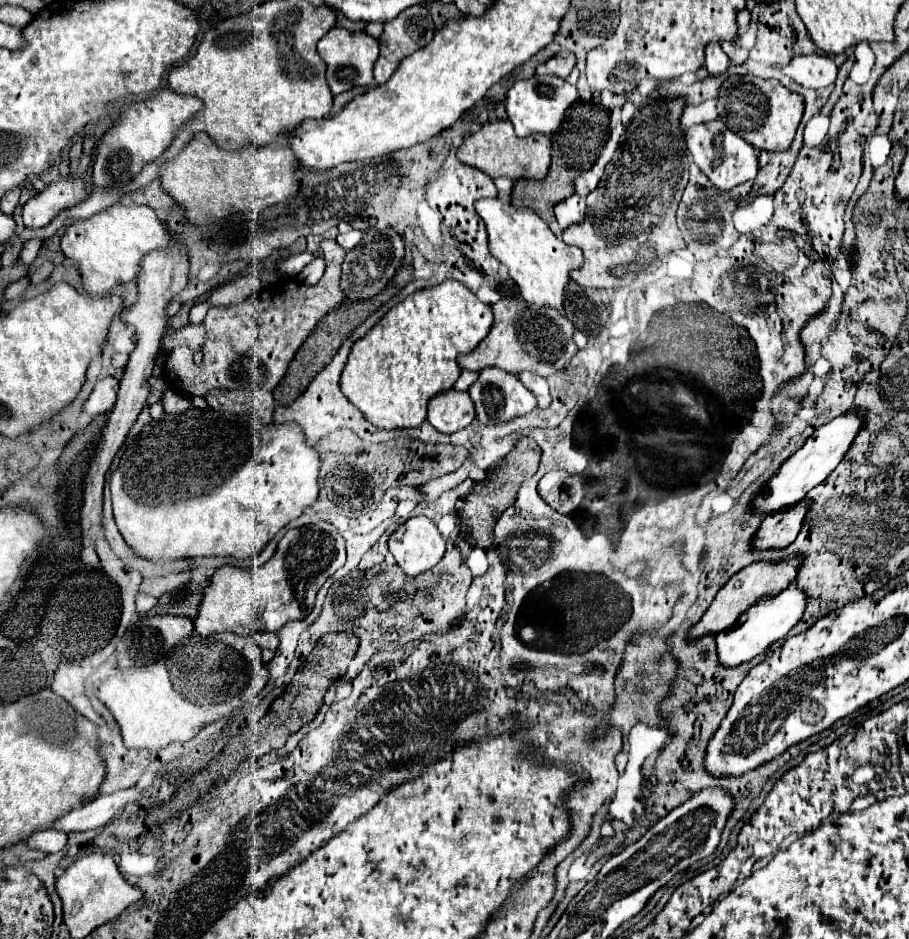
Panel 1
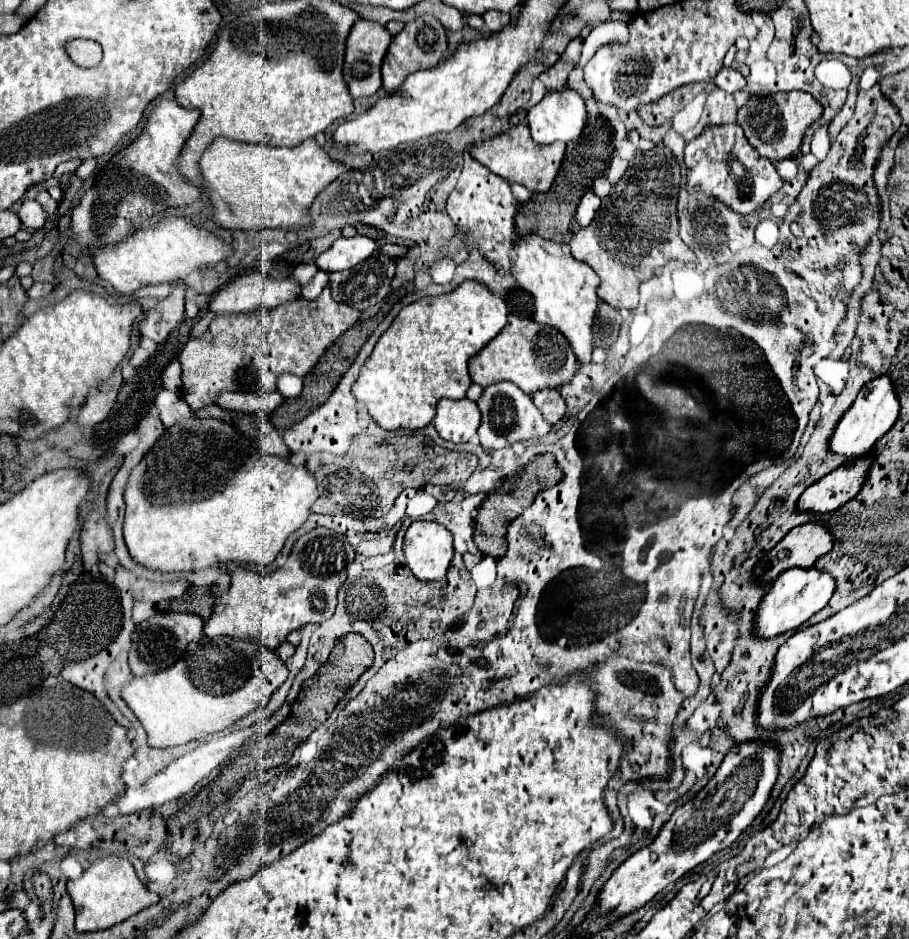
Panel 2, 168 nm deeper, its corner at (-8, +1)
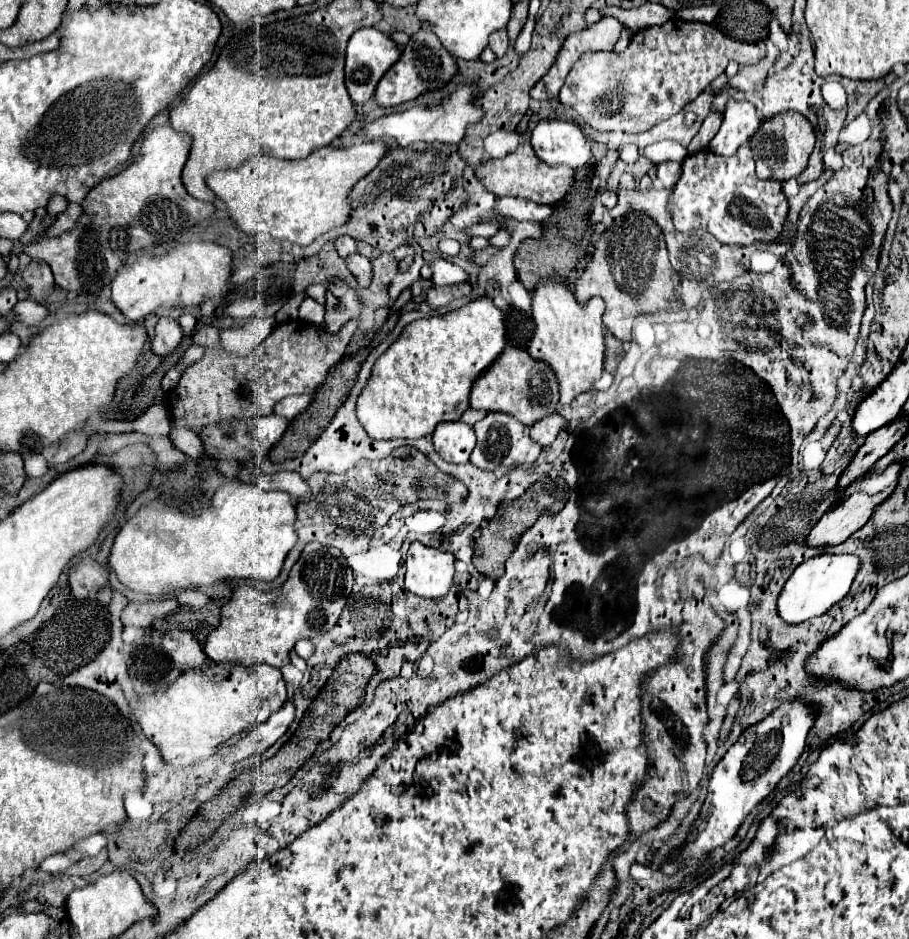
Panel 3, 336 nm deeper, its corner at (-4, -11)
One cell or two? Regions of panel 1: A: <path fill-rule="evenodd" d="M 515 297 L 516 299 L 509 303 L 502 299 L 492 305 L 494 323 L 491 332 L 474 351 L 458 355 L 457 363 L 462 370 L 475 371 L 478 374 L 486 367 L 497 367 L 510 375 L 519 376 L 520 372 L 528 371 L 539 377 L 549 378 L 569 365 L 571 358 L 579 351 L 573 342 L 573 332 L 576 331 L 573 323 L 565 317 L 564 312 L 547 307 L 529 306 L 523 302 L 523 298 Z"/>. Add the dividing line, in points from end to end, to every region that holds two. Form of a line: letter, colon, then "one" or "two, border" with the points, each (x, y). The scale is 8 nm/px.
A: one

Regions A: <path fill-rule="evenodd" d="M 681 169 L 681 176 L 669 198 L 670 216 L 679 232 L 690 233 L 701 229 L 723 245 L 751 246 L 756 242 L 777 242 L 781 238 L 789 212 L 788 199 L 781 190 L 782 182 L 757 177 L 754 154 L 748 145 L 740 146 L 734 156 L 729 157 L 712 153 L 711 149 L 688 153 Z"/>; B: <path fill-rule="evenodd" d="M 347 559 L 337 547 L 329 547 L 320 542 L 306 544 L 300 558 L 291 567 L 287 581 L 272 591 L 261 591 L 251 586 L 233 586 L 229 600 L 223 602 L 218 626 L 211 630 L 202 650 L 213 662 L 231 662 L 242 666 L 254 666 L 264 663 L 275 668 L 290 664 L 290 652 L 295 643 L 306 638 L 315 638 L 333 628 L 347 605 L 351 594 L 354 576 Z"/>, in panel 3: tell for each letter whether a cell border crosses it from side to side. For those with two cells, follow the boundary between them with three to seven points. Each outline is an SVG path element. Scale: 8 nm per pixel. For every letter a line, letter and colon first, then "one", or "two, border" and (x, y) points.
A: one
B: one

